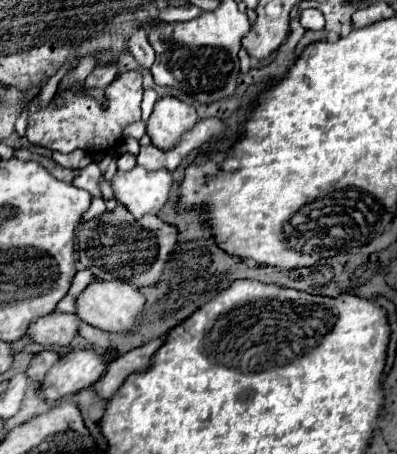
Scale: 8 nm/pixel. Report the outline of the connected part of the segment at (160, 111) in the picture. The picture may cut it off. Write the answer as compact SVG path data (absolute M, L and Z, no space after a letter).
M170 95L160 97L148 123L146 123L146 133L152 139L152 145L170 151L174 145L178 145L180 137L194 127L198 121L194 107L188 103L182 103Z

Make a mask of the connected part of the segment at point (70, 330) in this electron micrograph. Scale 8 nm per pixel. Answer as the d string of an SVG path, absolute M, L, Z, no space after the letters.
M54 311L42 319L36 319L30 325L28 335L40 345L70 345L70 341L78 335L80 323L82 321L76 313Z

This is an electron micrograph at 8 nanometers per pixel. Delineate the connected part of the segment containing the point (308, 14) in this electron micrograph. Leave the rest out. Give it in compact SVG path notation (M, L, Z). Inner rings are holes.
M306 9L300 13L300 23L304 29L324 29L324 17L318 9Z

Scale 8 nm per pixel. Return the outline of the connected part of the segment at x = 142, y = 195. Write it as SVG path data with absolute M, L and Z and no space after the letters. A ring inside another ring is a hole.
M136 165L128 173L116 173L112 179L116 199L130 209L130 213L140 219L146 213L160 213L168 203L174 179L166 169L146 171Z

